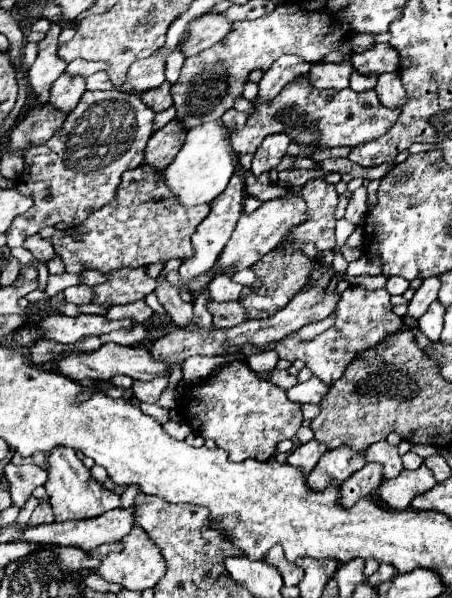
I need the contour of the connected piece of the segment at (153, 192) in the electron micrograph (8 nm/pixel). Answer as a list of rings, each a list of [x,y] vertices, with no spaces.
[[[146,165],[126,171],[118,187],[116,199],[104,205],[100,211],[92,213],[84,225],[78,229],[82,235],[70,239],[66,231],[54,227],[45,227],[38,234],[47,238],[54,251],[64,259],[68,273],[80,273],[86,269],[96,269],[102,273],[124,269],[124,267],[148,267],[152,263],[166,263],[180,257],[182,261],[192,257],[190,237],[196,231],[196,225],[210,213],[210,205],[182,207],[174,193],[166,187],[164,171],[154,171]]]

